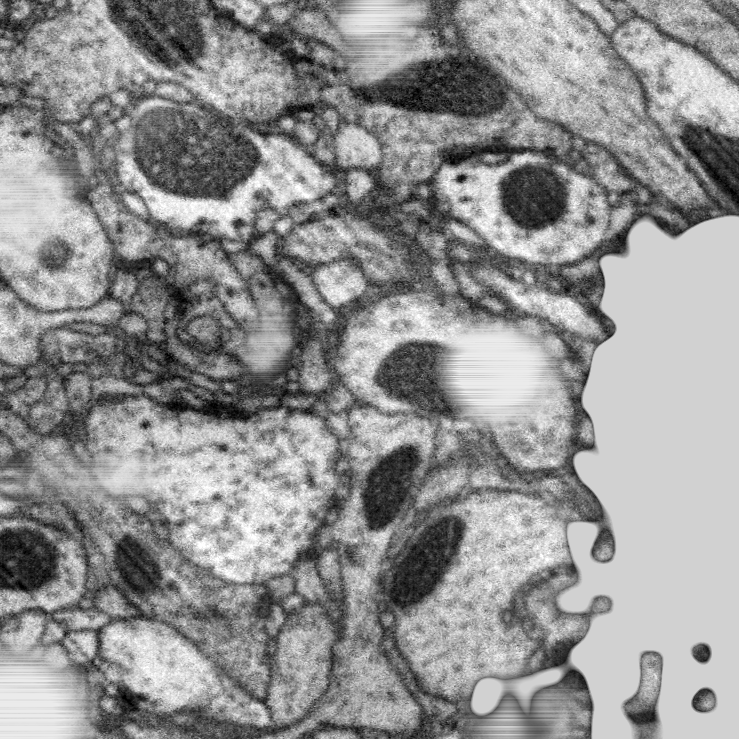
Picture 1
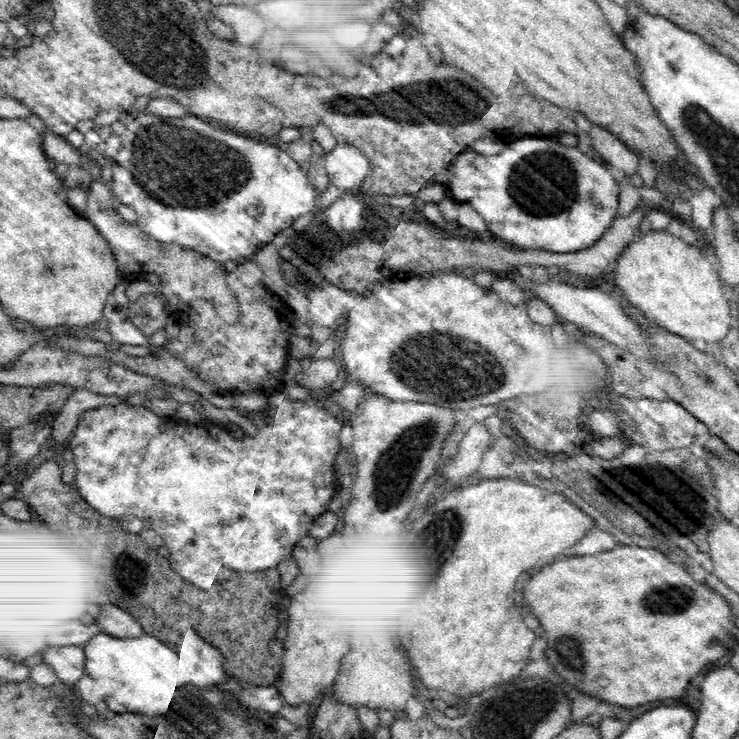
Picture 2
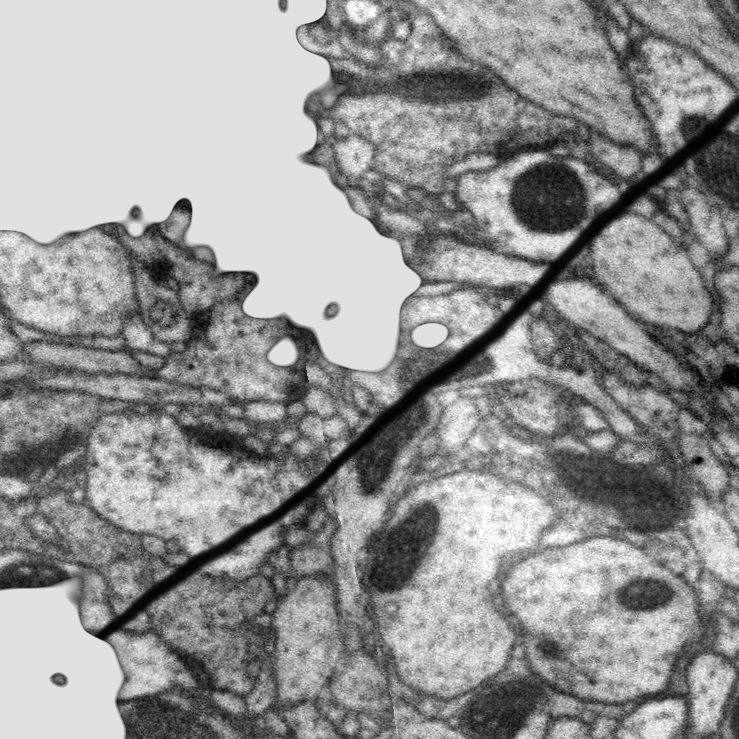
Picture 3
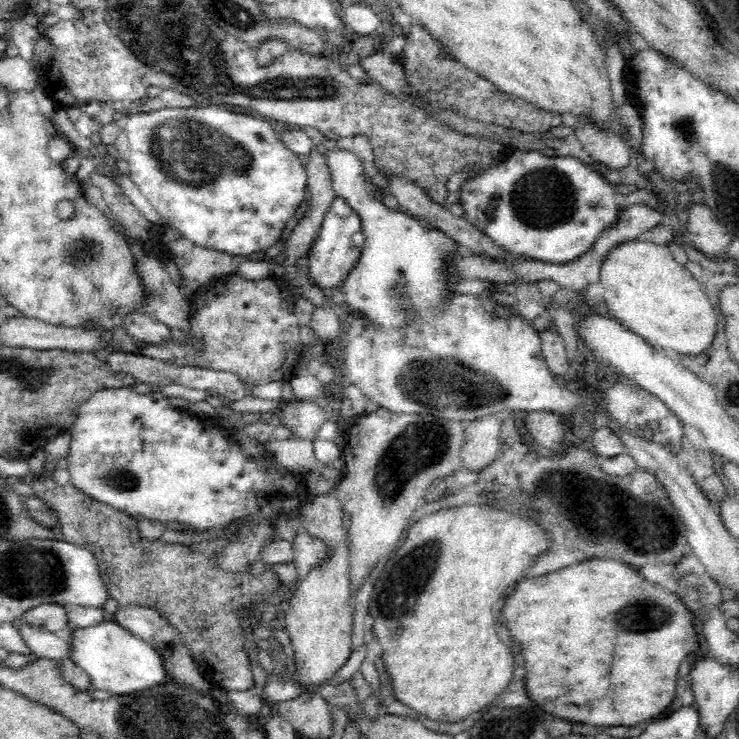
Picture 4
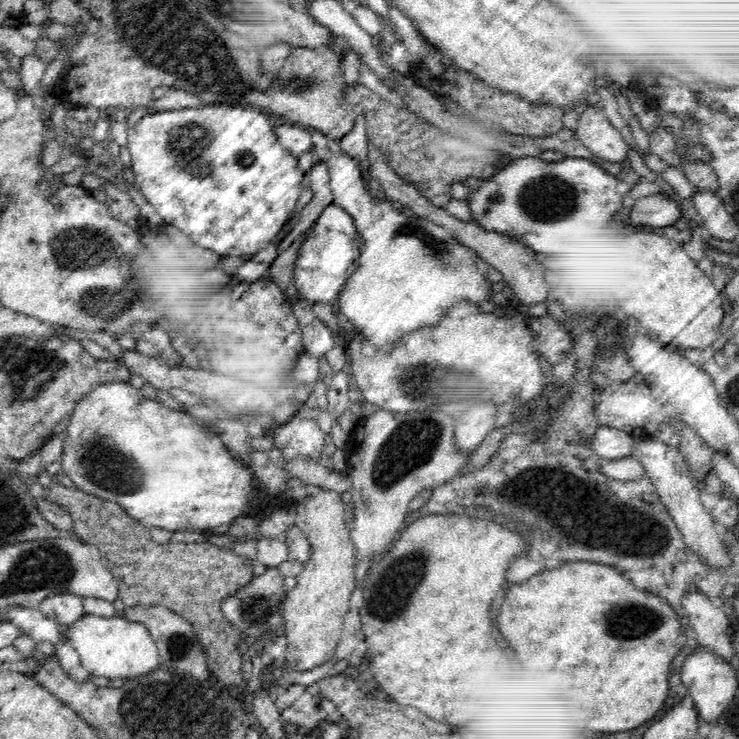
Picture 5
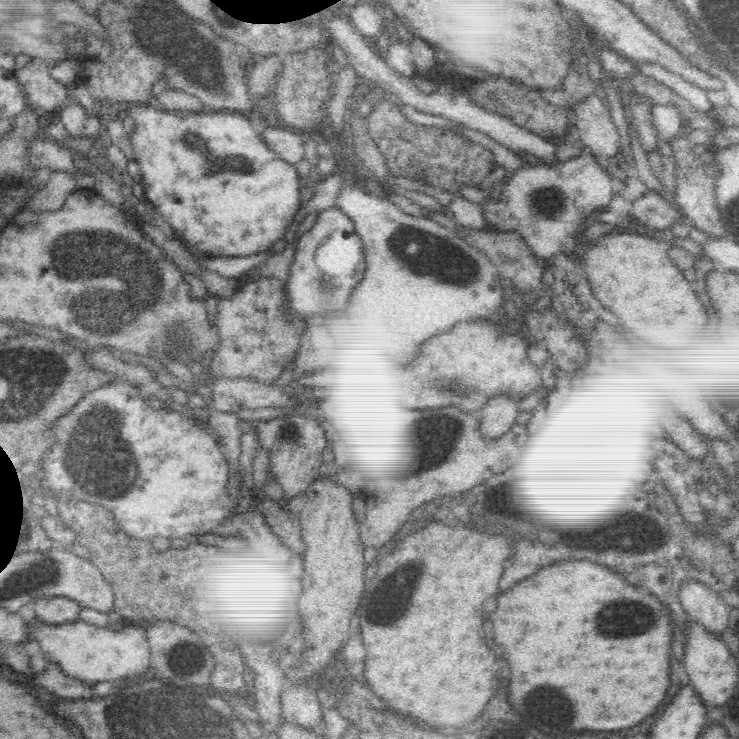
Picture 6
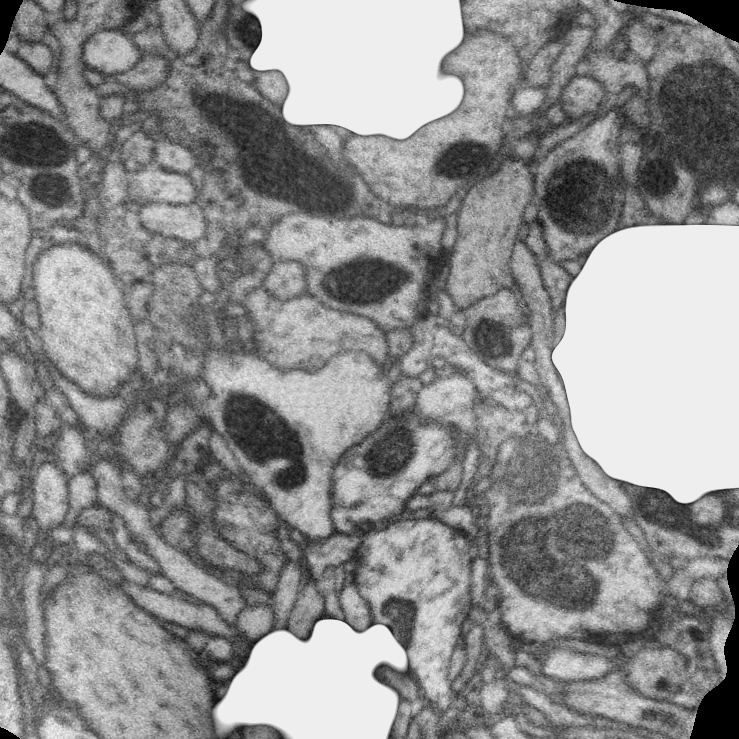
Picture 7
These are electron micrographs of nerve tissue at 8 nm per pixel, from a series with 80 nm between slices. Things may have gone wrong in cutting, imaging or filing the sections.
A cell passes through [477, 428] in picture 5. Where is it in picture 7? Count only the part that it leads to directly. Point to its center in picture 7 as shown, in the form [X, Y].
[285, 280]

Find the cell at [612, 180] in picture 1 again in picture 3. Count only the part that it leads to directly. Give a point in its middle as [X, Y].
[626, 162]

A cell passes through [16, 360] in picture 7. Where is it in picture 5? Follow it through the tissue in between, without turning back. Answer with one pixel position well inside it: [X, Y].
[658, 210]

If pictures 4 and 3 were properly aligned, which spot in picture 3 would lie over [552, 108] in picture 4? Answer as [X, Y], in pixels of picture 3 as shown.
[560, 106]

